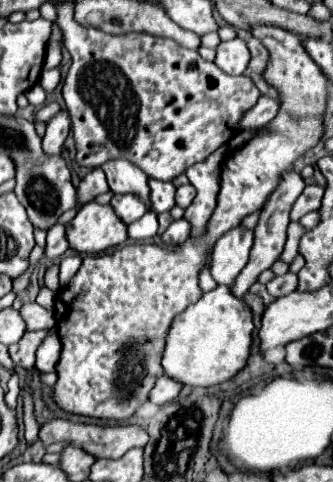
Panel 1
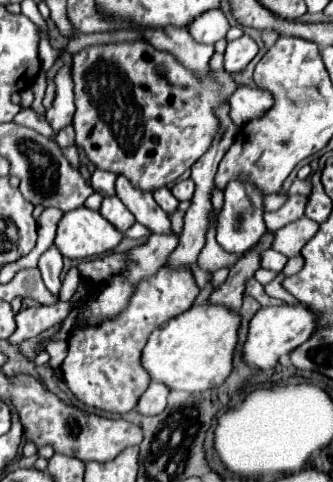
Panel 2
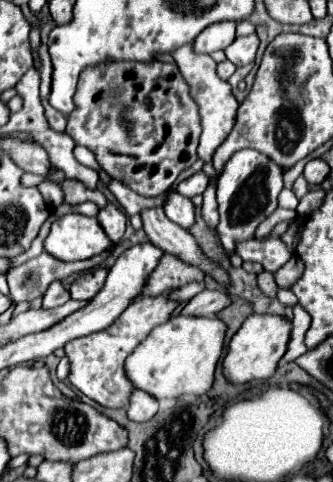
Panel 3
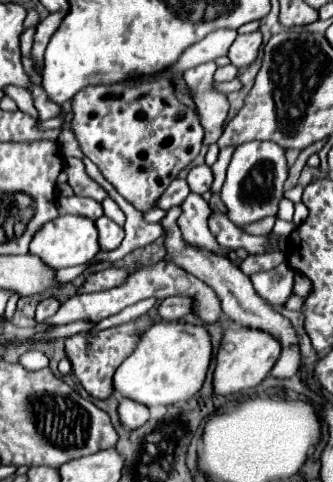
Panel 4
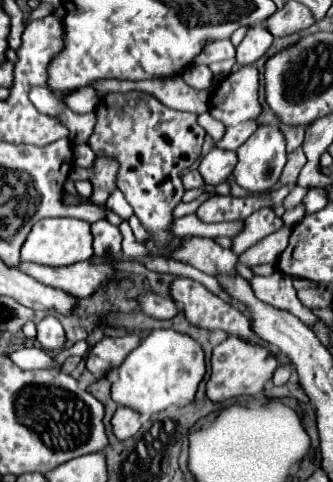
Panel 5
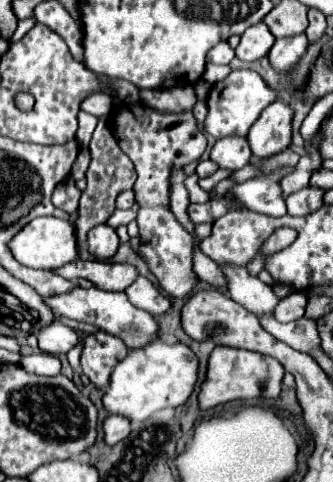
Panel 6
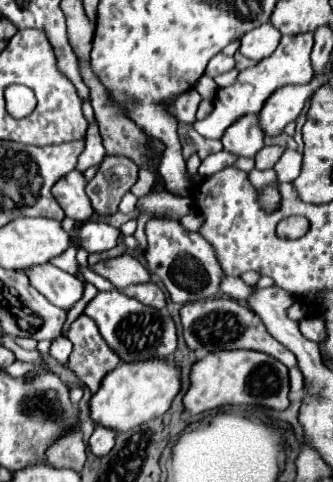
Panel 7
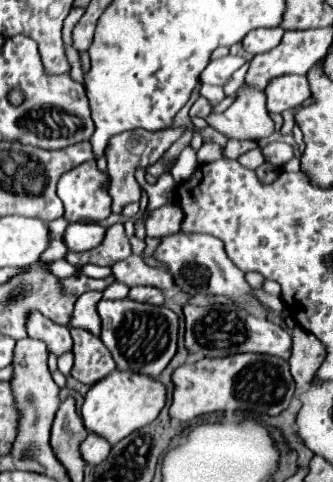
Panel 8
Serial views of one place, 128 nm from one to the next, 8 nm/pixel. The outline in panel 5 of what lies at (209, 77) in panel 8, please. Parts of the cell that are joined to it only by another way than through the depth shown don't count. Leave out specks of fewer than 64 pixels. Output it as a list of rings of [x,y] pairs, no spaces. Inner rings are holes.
[[[214,40],[212,44],[206,44],[202,52],[194,58],[194,64],[212,64],[218,60],[234,58],[234,46],[230,40]]]

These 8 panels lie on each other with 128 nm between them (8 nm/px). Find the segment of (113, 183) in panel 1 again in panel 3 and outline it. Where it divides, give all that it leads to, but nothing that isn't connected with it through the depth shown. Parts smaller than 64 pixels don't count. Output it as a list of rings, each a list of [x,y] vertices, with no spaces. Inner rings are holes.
[[[162,208],[140,210],[140,218],[144,224],[142,228],[152,244],[162,248],[164,252],[174,252],[174,256],[180,256],[184,262],[198,266],[204,274],[210,274],[214,280],[228,284],[228,274],[216,264],[212,264],[208,258],[204,258],[190,232],[186,232],[178,224],[172,224],[172,220],[164,216]]]

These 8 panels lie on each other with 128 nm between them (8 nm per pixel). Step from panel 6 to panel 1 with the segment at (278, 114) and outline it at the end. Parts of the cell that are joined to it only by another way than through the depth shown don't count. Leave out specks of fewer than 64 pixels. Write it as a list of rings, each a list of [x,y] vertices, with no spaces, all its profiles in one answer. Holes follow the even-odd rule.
[[[234,228],[226,232],[214,246],[210,274],[218,284],[232,286],[240,270],[248,262],[248,252],[252,248],[252,230]]]

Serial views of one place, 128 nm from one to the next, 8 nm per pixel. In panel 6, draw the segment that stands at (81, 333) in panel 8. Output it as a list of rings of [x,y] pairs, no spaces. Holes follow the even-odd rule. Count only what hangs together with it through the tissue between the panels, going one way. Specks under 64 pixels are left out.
[[[96,332],[86,338],[82,350],[82,370],[96,388],[106,388],[114,366],[124,360],[128,346],[106,332]]]

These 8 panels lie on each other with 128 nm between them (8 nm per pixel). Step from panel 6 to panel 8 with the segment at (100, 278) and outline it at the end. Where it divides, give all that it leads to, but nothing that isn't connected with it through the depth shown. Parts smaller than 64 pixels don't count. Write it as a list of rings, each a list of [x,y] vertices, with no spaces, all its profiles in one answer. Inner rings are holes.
[[[134,254],[126,260],[112,264],[110,270],[112,270],[112,276],[126,286],[154,286],[160,290],[168,290],[174,286],[172,278],[164,268],[152,268],[144,264],[140,256],[134,256]]]

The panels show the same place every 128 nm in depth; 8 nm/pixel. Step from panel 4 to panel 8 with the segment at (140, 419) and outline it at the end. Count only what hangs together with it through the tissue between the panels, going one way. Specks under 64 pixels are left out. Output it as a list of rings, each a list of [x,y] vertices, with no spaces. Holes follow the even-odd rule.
[[[88,434],[88,438],[80,446],[82,458],[88,464],[100,464],[100,462],[104,462],[106,456],[110,454],[110,450],[112,450],[112,444],[108,444],[108,440],[102,438],[102,436],[98,436],[98,434]]]

